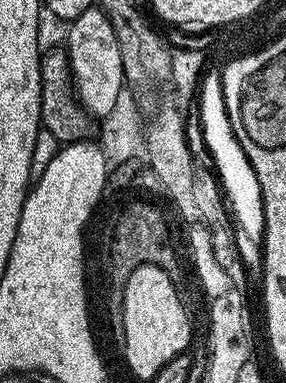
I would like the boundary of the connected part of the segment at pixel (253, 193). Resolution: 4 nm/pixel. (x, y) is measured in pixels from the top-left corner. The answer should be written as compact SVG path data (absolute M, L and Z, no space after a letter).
M219 74L212 75L203 80L198 91L200 99L200 127L204 130L204 143L212 154L212 163L220 174L220 183L228 194L228 203L232 206L232 215L236 218L236 227L240 232L236 235L236 247L240 250L240 259L248 266L248 275L252 279L259 280L264 270L262 258L262 240L264 238L264 206L260 196L258 177L242 149L242 145L236 140L236 134L232 132L232 126L226 113L224 104L224 85Z

